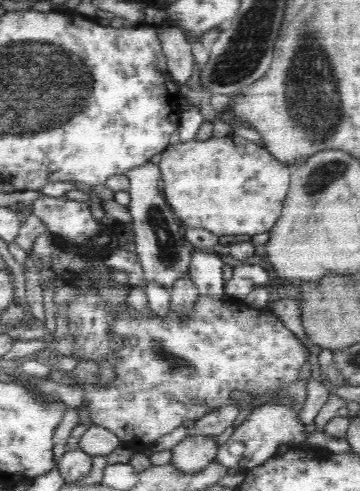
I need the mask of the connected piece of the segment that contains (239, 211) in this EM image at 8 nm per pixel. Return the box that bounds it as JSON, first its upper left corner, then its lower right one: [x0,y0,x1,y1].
[158,132,290,236]

